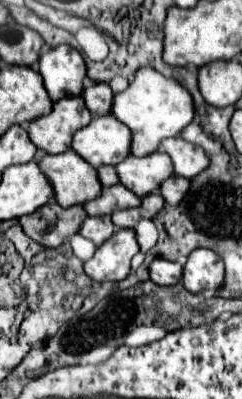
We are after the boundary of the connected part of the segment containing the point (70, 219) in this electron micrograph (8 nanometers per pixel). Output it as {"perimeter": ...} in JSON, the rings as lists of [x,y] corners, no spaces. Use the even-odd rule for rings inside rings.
{"perimeter":[[[49,200],[37,212],[21,216],[19,224],[23,232],[45,248],[57,248],[65,242],[67,236],[75,234],[85,220],[83,206],[61,208],[55,200]]]}

